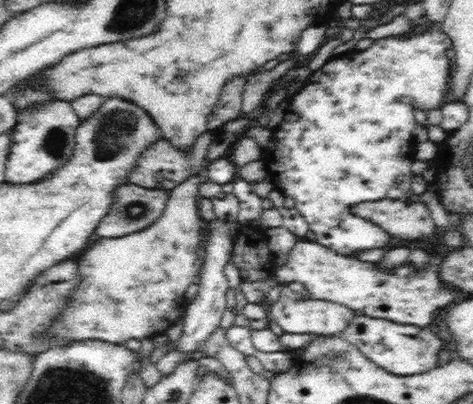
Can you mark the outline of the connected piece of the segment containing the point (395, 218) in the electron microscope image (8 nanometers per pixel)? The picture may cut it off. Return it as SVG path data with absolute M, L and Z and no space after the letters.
M404 199L358 204L352 208L352 215L369 220L401 239L429 237L436 227L427 206Z

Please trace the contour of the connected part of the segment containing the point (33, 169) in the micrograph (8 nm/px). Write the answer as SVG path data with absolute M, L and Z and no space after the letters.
M60 99L18 112L5 164L5 182L33 183L66 164L74 150L75 134L79 124L80 119L69 101Z

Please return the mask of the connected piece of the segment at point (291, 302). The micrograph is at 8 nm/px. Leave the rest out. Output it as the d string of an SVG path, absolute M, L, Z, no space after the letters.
M291 283L283 287L280 298L270 308L271 321L279 324L283 332L328 337L339 335L350 323L354 322L354 311L332 302L310 299L306 288L302 284Z

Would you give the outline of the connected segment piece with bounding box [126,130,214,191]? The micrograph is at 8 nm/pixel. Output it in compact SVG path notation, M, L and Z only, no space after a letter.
M209 130L200 134L194 146L188 152L182 152L172 146L166 139L162 138L158 142L154 142L152 146L148 146L142 156L136 160L136 168L132 170L132 174L126 178L126 182L137 184L142 188L161 188L162 190L172 190L178 186L183 180L190 175L198 172L204 172L201 163L208 154L208 148L212 144L214 130Z

